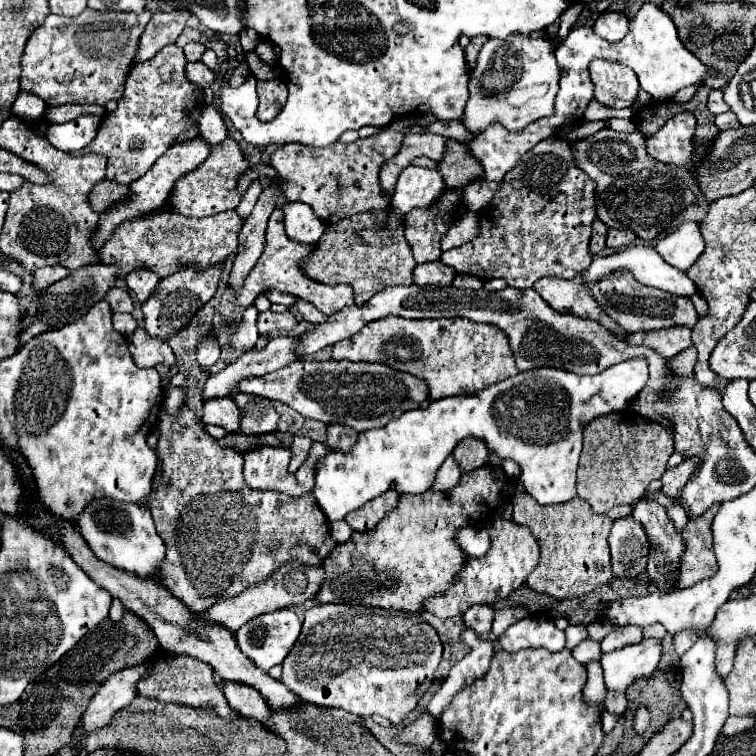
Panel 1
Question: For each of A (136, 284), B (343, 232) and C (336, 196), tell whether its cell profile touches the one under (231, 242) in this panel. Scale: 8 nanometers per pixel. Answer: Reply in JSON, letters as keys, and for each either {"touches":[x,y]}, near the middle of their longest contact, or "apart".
{"A":{"touches":[147,267]},"B":"apart","C":"apart"}

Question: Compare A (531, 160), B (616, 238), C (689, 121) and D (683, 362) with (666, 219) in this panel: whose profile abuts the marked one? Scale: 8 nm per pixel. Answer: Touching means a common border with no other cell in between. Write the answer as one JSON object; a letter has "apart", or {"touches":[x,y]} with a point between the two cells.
{"A":{"touches":[589,177]},"B":{"touches":[626,229]},"C":{"touches":[652,155]},"D":"apart"}

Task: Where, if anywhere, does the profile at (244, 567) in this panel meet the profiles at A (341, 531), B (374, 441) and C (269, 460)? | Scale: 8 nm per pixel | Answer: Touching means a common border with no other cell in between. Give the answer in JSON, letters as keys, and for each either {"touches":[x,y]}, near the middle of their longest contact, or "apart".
{"A":{"touches":[331,534]},"B":{"touches":[320,507]},"C":{"touches":[267,490]}}

